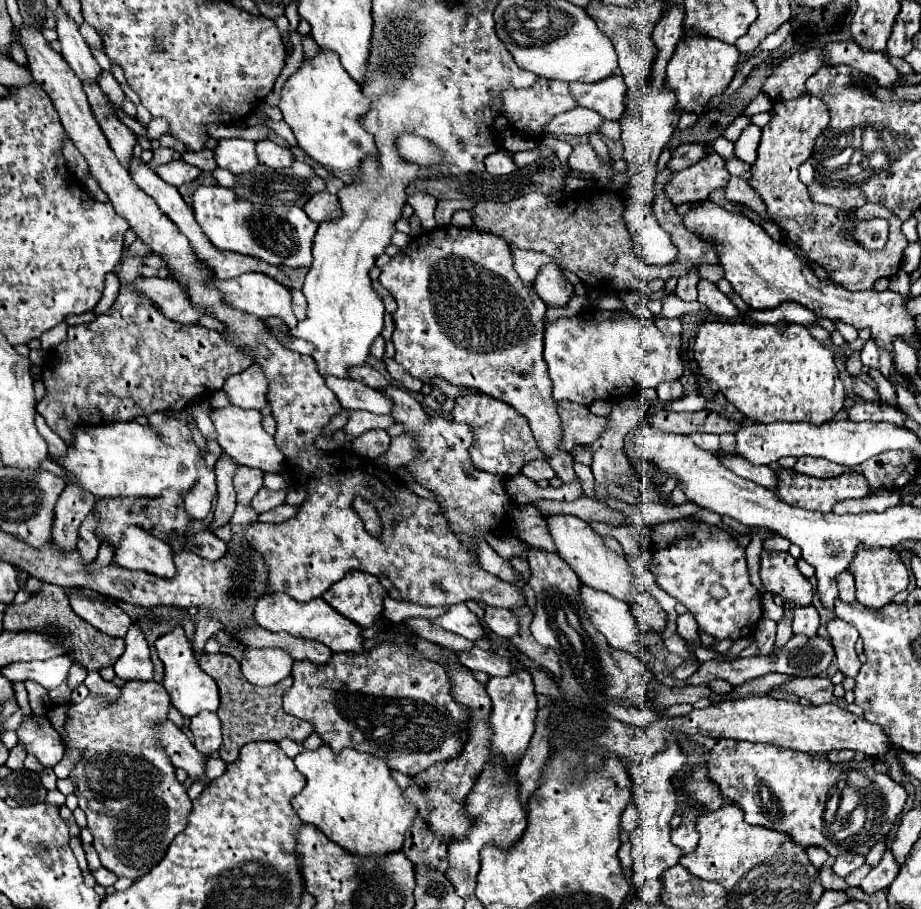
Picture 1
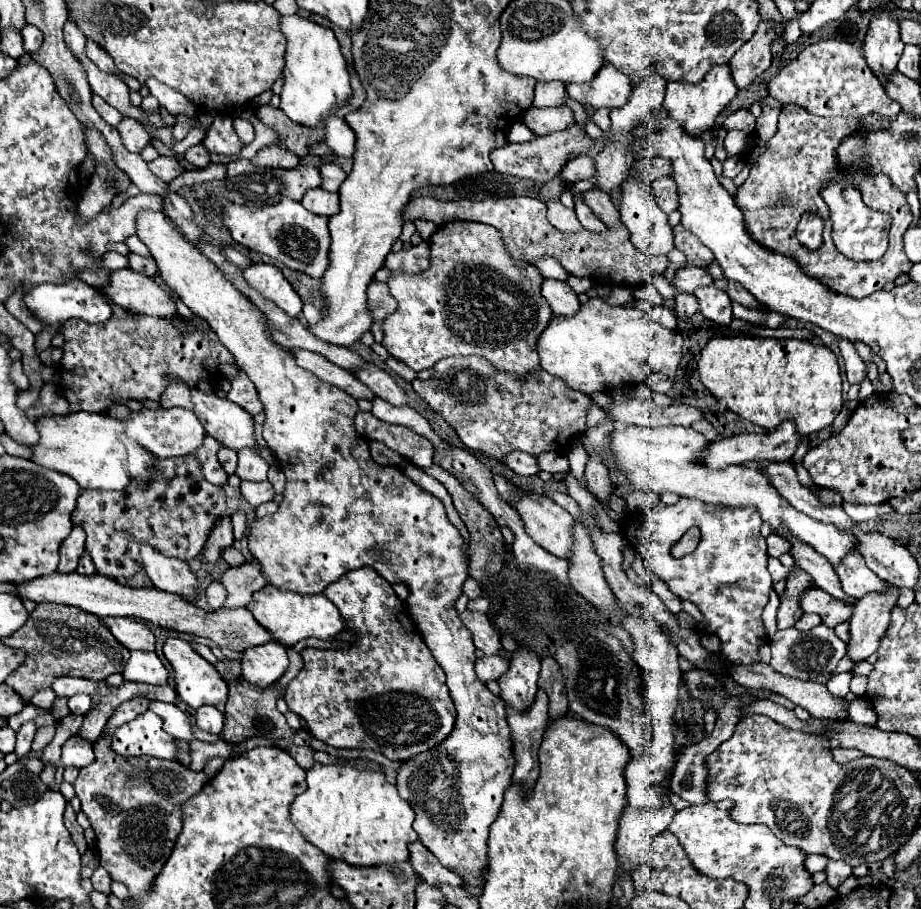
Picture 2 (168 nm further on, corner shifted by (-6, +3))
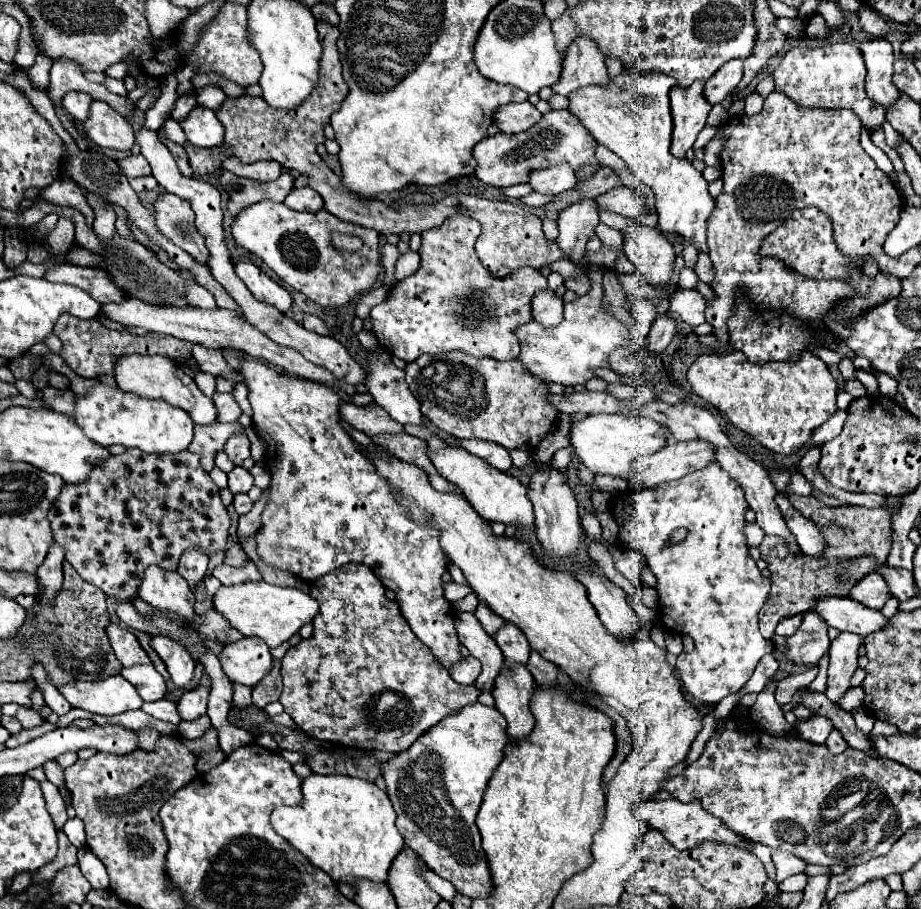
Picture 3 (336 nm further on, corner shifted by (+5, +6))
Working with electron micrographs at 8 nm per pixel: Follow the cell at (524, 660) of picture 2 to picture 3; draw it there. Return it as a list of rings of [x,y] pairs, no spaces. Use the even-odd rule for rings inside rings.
[[[505,621],[501,625],[501,629],[495,633],[495,641],[497,641],[499,649],[503,651],[507,665],[517,665],[517,663],[525,665],[527,663],[531,647],[525,639],[525,633],[517,625],[511,625]]]

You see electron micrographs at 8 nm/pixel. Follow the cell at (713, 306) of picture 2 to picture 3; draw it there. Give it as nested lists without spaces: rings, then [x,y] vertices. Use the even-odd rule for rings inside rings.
[[[679,289],[671,297],[671,311],[675,315],[679,315],[691,327],[705,323],[705,315],[703,315],[705,305],[707,305],[707,301],[703,299],[703,295],[697,291],[691,291],[691,289]]]

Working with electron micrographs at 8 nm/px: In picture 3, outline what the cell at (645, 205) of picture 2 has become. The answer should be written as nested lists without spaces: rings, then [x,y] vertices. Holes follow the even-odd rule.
[[[633,225],[623,233],[623,251],[637,267],[637,273],[647,279],[647,285],[663,291],[675,287],[675,281],[671,281],[675,251],[671,243],[661,235],[661,231],[653,227]]]

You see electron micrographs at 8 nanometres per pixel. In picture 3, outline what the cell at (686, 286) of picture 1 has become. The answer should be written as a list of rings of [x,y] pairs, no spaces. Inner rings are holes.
[[[667,313],[659,315],[653,321],[651,331],[649,331],[649,339],[647,339],[647,349],[651,349],[651,355],[663,353],[669,347],[673,335],[675,335],[675,323],[673,323],[673,319],[669,319]]]

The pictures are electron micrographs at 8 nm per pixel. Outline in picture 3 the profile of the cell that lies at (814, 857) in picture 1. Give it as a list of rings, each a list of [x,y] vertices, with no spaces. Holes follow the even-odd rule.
[[[773,851],[771,859],[775,863],[775,871],[777,871],[777,883],[781,883],[785,877],[791,877],[795,873],[803,873],[805,869],[805,861],[795,859],[791,853],[783,853],[783,851]]]

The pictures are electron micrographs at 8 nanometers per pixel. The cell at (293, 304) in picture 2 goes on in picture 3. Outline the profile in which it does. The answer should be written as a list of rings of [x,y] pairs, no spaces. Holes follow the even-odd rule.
[[[241,261],[235,265],[235,273],[239,279],[247,285],[247,289],[253,293],[255,299],[269,303],[277,307],[281,313],[287,313],[291,309],[291,295],[287,289],[283,289],[279,283],[269,279],[259,267],[255,267],[251,261]]]

